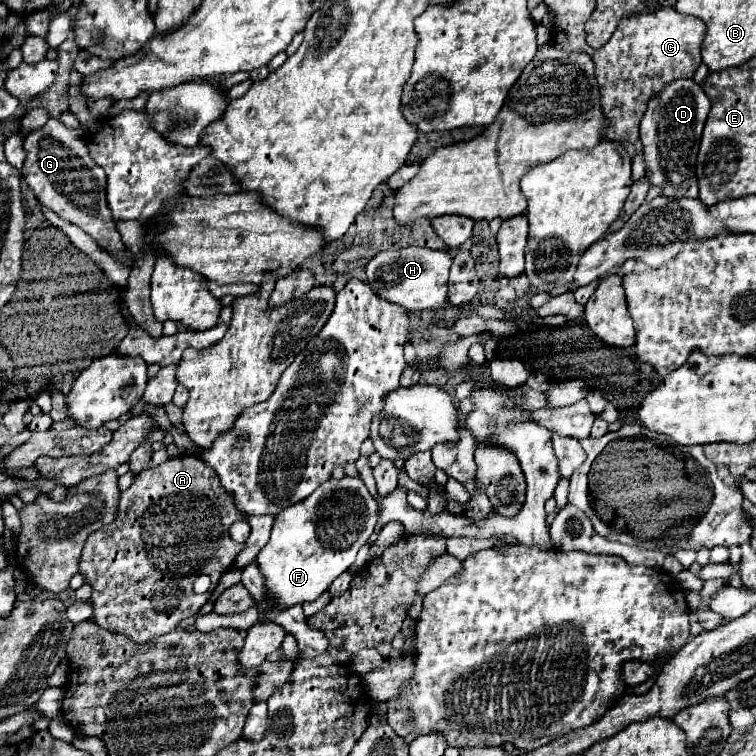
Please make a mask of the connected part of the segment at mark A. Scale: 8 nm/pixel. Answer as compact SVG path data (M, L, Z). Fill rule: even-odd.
M180 455L164 461L158 467L138 473L132 487L120 495L116 521L92 533L86 539L80 557L80 573L94 589L90 597L94 605L92 619L100 627L124 635L140 645L174 631L184 619L202 609L216 589L220 577L234 565L238 553L244 549L246 543L232 541L228 533L230 525L238 519L246 519L246 515L240 515L236 509L232 493L222 487L216 471L204 465L204 461L198 457ZM198 575L208 575L212 579L210 591L204 595L196 595L192 591L192 583Z

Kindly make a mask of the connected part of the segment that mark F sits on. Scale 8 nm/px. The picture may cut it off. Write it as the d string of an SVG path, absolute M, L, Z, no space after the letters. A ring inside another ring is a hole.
M360 477L328 479L310 497L290 505L276 515L268 545L256 563L266 577L270 599L280 607L292 607L318 599L330 583L344 573L356 559L358 549L368 541L378 519L376 499Z

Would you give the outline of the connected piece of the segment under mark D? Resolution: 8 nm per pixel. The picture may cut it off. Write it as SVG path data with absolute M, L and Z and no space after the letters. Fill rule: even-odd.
M674 79L648 101L646 113L640 121L646 173L650 183L662 187L662 193L668 197L698 197L694 165L708 111L710 101L694 79Z

